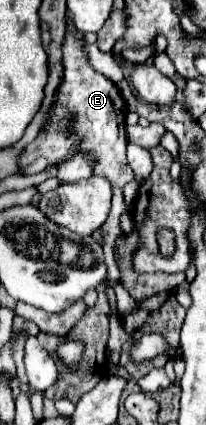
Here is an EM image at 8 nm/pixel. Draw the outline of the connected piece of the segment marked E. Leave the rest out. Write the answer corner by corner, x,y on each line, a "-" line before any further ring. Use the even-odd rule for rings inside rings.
73,24
67,26
67,36
63,42
63,58
65,58
65,76
63,84
59,88
59,100
55,106
55,122
51,122
51,130
45,136
39,136
33,140
23,154
19,156
19,168
29,166
35,158
45,156
51,160
51,164
57,164
57,160
67,160
75,152
91,152
97,156
95,174
107,174
113,188
123,188
129,180
133,180
133,170
125,162
125,146
127,146
127,134
125,134
125,116
127,116
127,104
121,98
117,86
103,76
101,72
93,70
87,64
87,58
81,50
83,34
73,28
-
71,112
75,112
75,122
69,122
-
81,140
77,148
73,148
73,142

